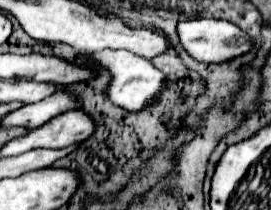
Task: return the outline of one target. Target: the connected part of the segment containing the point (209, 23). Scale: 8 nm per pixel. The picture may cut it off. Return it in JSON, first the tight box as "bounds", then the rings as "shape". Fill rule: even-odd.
{"bounds":[177,18,253,62],"shape":[[[195,18],[177,24],[183,50],[197,62],[223,62],[247,52],[253,40],[235,24],[215,18]]]}

